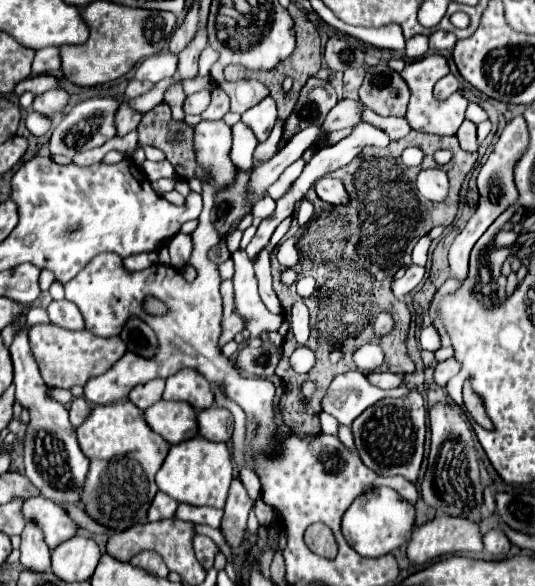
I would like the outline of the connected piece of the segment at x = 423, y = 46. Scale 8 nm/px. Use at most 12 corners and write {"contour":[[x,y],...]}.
{"contour":[[428,36],[406,40],[406,56],[422,58],[428,52]]}

